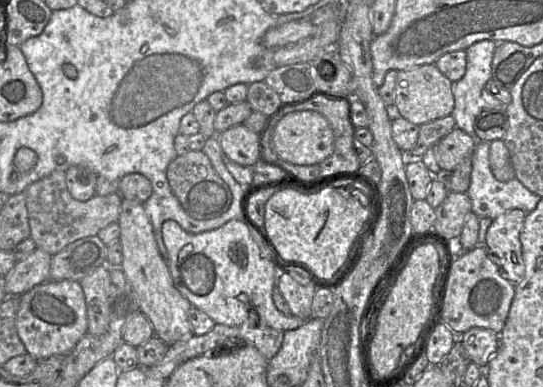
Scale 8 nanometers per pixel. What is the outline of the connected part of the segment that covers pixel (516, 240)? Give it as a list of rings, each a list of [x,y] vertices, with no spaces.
[[[511,209],[492,219],[484,240],[500,275],[512,284],[521,281],[525,273],[520,232],[526,214],[521,209]]]

